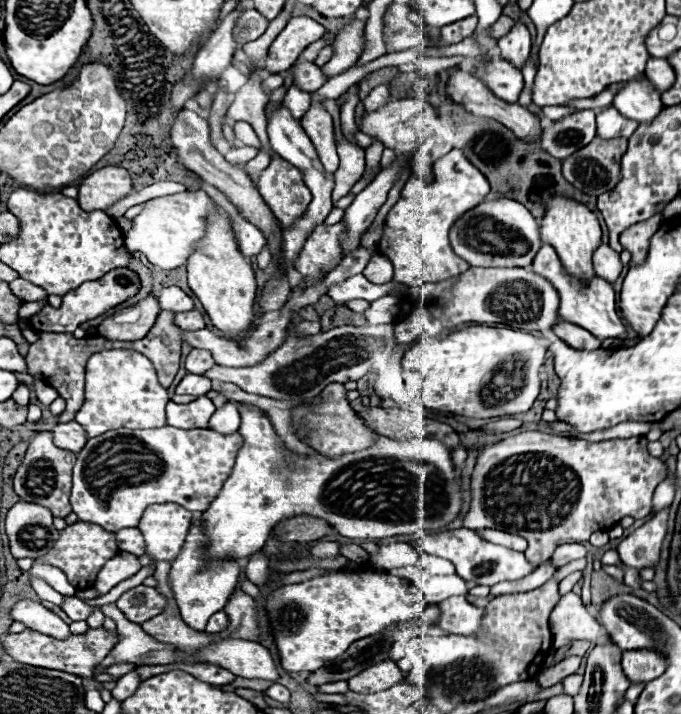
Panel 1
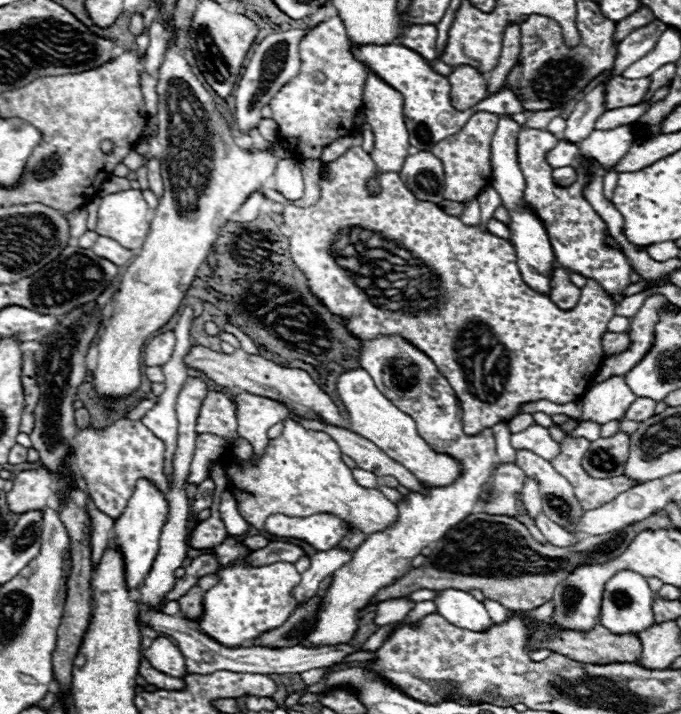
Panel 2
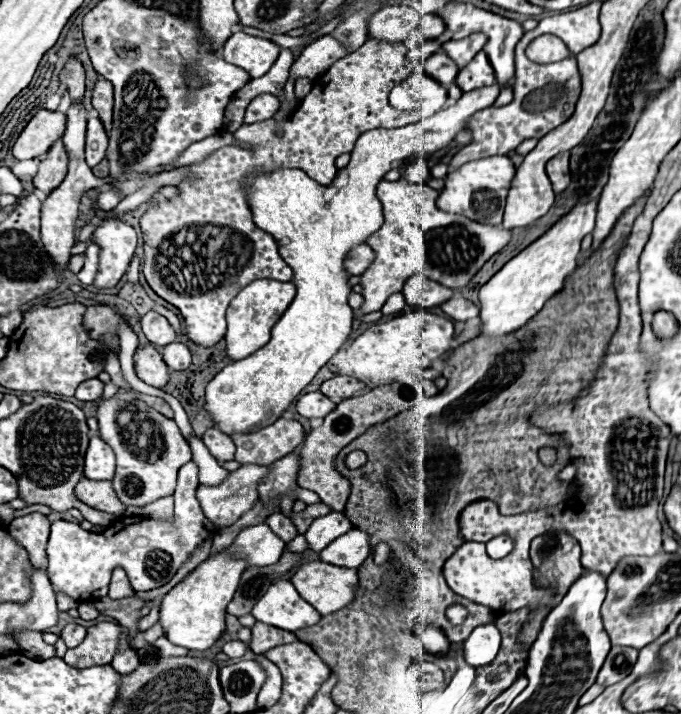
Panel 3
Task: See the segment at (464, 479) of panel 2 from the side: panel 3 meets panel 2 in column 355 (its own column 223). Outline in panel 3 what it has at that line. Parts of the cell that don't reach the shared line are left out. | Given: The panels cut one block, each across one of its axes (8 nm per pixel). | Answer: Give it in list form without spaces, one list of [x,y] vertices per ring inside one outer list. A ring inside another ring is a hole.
[[[230,550],[220,552],[218,556],[210,556],[196,570],[192,570],[180,584],[176,584],[160,604],[160,626],[164,636],[182,648],[188,650],[208,650],[214,646],[226,630],[226,606],[232,602],[232,596],[238,588],[240,574],[246,570],[244,560],[234,560]]]

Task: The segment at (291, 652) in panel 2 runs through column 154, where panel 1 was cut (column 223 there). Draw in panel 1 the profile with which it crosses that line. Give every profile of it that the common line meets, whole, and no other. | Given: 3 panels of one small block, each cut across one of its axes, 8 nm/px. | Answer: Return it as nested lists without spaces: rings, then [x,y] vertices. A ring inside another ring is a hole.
[[[220,610],[220,612],[216,612],[216,614],[208,620],[206,632],[222,632],[224,628],[228,628],[228,616]]]

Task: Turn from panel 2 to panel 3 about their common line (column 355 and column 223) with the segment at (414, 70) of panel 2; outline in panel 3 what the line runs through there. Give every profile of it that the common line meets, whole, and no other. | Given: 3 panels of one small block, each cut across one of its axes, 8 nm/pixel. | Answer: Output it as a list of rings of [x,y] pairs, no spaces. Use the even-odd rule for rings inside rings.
[[[234,32],[222,46],[224,60],[246,68],[252,78],[264,76],[276,62],[278,54],[278,44],[260,36],[250,36],[246,32]]]

